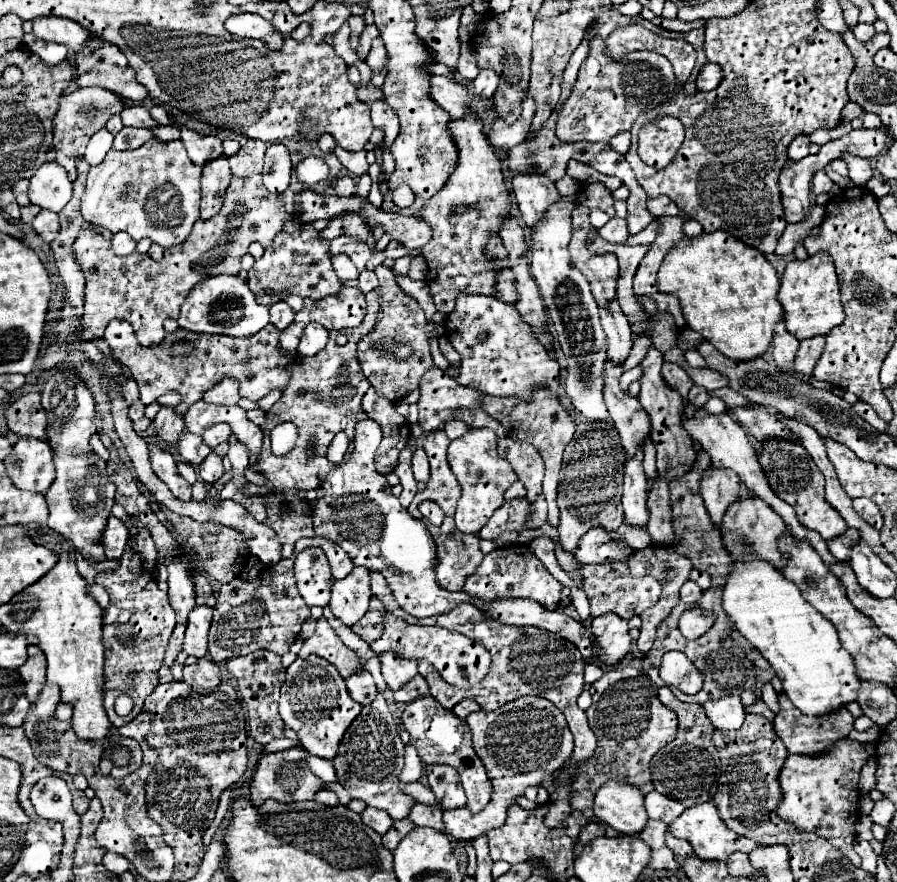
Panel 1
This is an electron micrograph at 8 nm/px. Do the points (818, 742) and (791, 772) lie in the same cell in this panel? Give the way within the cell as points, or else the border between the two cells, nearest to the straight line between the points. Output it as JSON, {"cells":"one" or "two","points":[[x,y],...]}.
{"cells":"two","points":[[789,754],[823,754],[827,750],[829,750],[829,748],[833,746],[835,742],[838,742],[838,739],[848,738]]}

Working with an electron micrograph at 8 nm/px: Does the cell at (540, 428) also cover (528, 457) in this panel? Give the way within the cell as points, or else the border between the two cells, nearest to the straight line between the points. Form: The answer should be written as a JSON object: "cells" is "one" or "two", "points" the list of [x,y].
{"cells":"two","points":[[506,436],[533,445],[539,451],[539,454],[542,456],[545,465],[543,478],[543,494],[547,501],[547,520]]}

